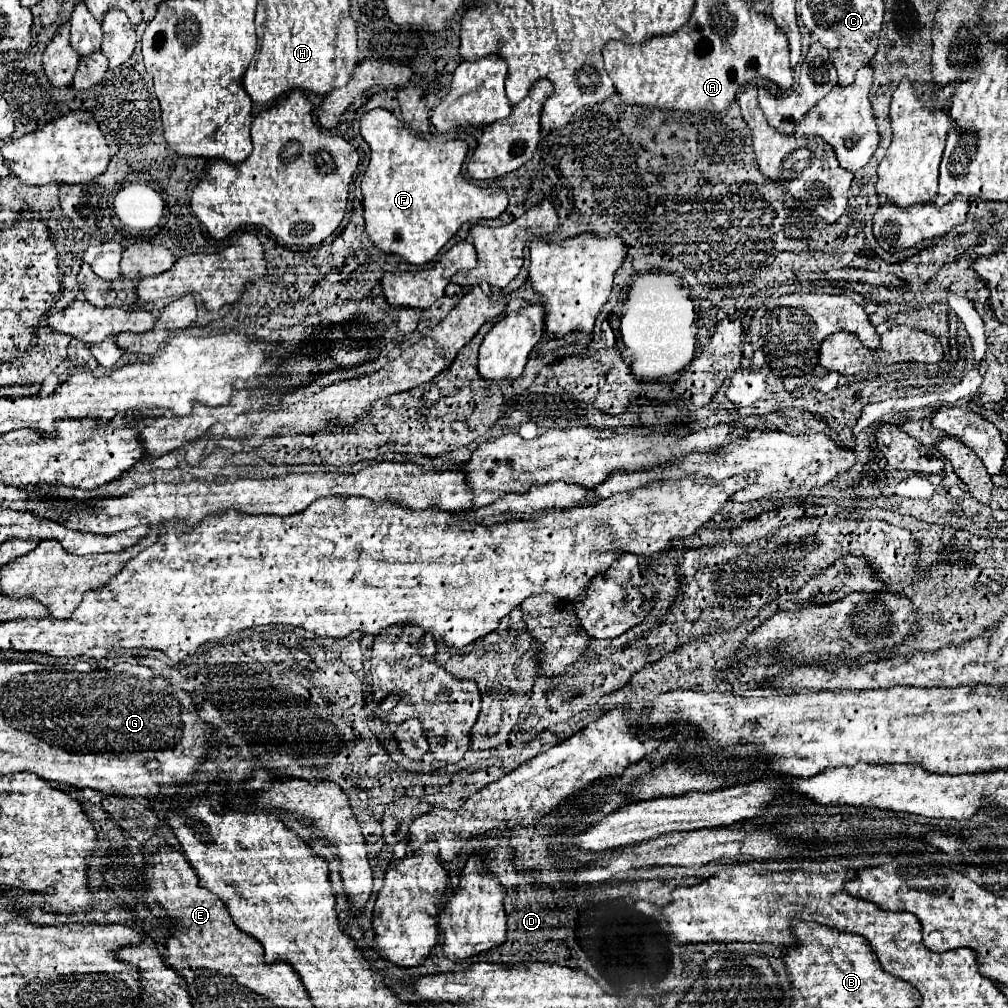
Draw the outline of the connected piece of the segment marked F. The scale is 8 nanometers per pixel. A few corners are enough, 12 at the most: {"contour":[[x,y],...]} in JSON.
{"contour":[[361,119],[369,239],[411,265],[507,209],[467,183],[465,141]]}

